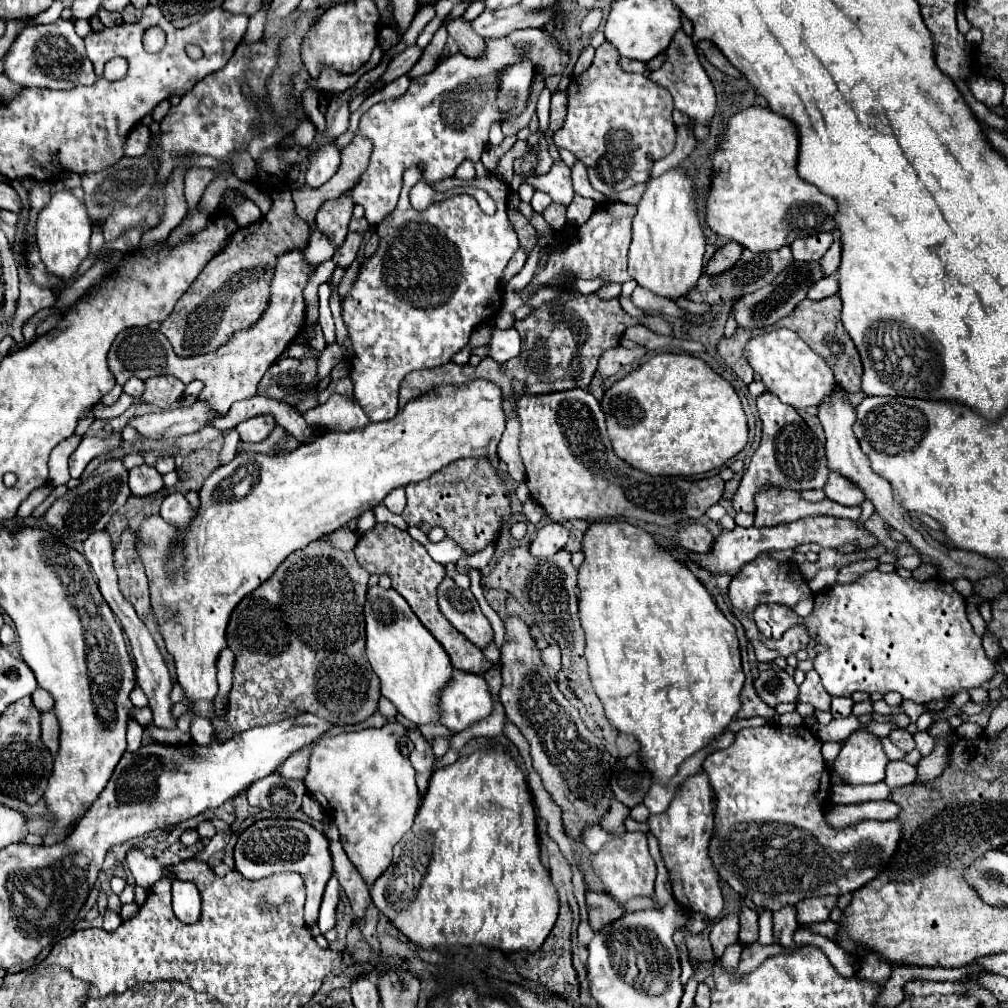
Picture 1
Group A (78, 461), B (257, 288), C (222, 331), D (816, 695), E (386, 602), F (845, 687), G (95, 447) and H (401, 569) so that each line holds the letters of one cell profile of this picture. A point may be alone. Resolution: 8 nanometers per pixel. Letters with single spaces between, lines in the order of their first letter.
A G
B C
D
E
F
H

